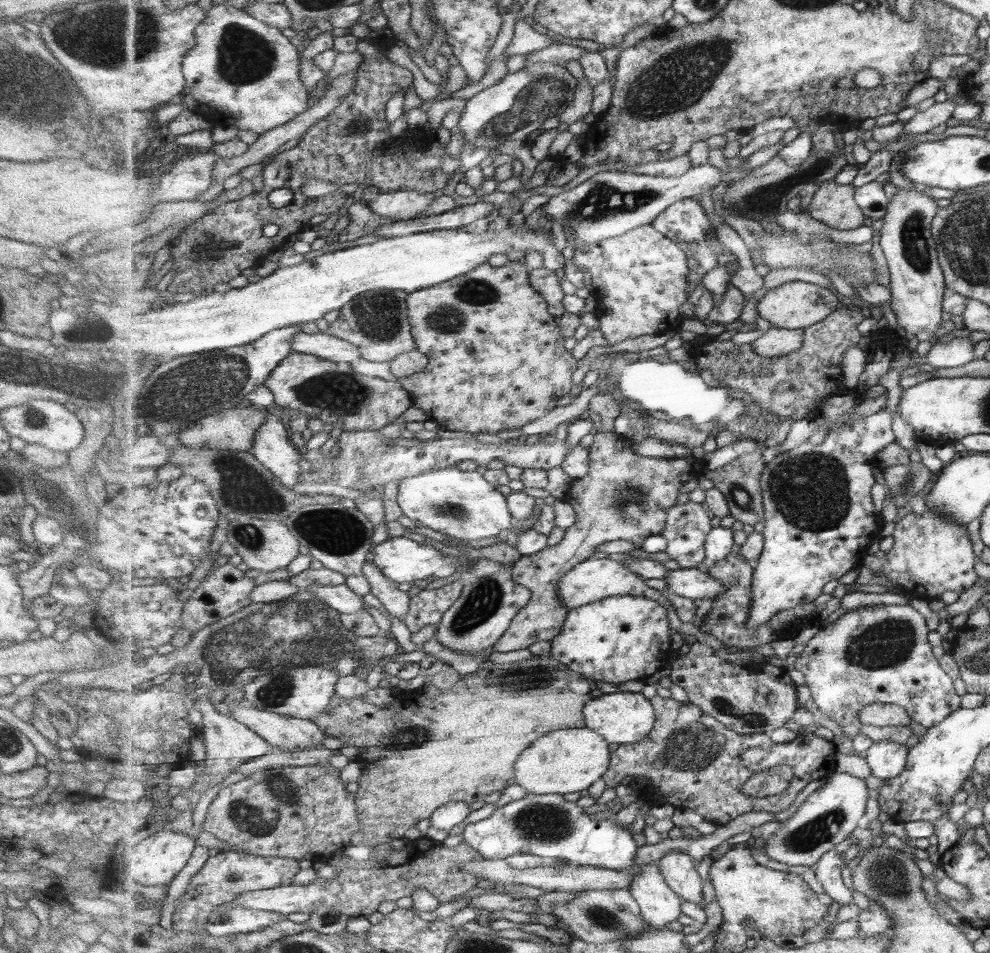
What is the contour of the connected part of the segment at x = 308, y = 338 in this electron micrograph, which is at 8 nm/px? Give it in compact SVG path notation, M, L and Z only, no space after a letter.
M299 331L292 342L294 352L311 354L331 362L349 362L357 364L361 355L360 348L328 332L307 334Z

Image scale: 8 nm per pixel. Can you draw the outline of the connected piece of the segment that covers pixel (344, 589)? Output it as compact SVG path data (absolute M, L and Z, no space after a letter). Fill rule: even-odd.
M347 584L340 586L311 585L307 590L339 613L351 614L365 611L363 598L353 592Z

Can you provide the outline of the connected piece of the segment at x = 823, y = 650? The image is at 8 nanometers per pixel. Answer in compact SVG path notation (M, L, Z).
M865 606L847 611L836 621L820 627L820 631L796 657L794 668L805 676L805 684L812 692L818 713L824 713L838 723L842 732L850 738L861 732L859 711L873 703L901 706L915 722L927 729L933 728L949 718L950 714L962 709L962 696L955 692L953 678L941 668L937 656L933 656L936 648L929 642L929 632L931 628L927 625L926 616L913 606Z

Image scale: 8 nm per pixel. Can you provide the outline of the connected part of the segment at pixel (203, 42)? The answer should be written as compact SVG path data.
M229 2L212 5L208 10L206 20L198 26L196 30L196 38L198 38L197 44L193 49L187 53L187 56L183 59L183 73L186 76L186 86L183 93L180 95L178 101L185 104L187 109L202 115L204 118L210 120L214 124L214 127L237 127L239 130L251 130L253 133L257 133L259 136L266 134L267 132L278 128L279 126L287 125L287 122L294 121L296 117L299 117L307 109L307 99L310 92L307 91L305 84L303 84L302 75L300 74L299 67L299 54L297 53L297 45L293 44L285 34L281 34L281 29L276 26L271 26L270 23L263 22L262 19L255 18L254 15L249 14L246 10L237 8Z

